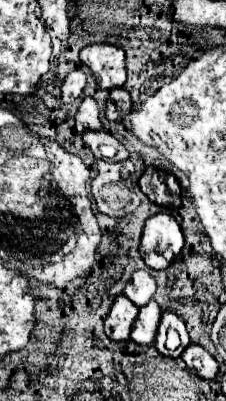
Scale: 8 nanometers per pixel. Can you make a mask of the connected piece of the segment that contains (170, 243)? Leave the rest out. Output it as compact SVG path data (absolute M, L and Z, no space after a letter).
M168 212L154 214L146 220L140 252L148 268L152 270L168 268L170 262L162 256L164 250L172 250L174 254L180 254L182 248L184 248L182 228Z

